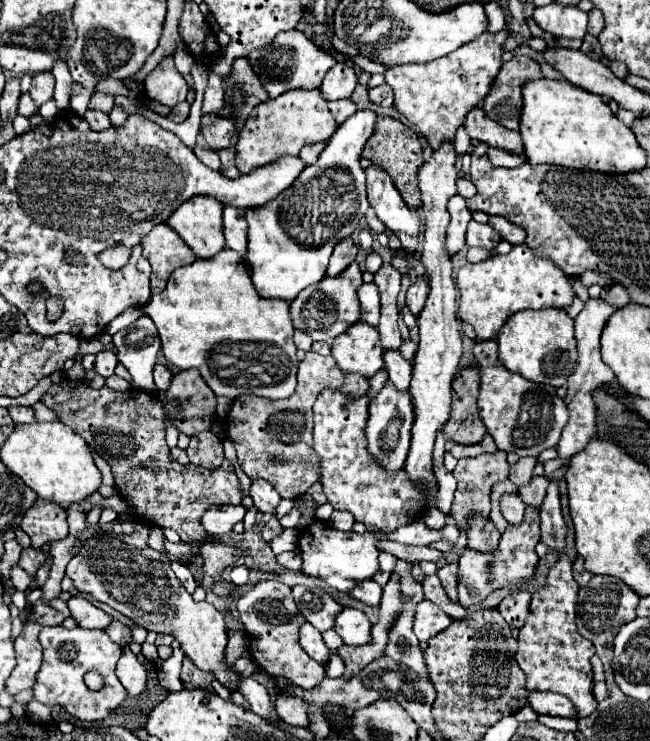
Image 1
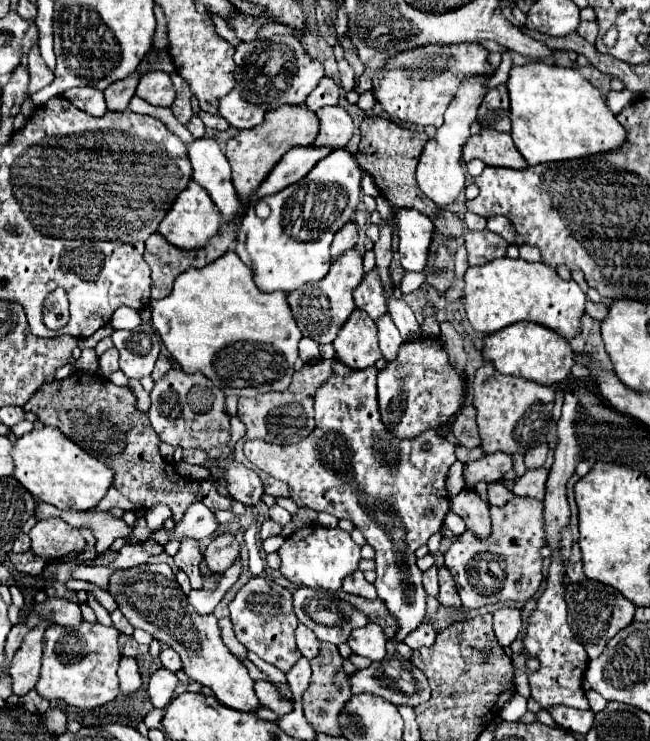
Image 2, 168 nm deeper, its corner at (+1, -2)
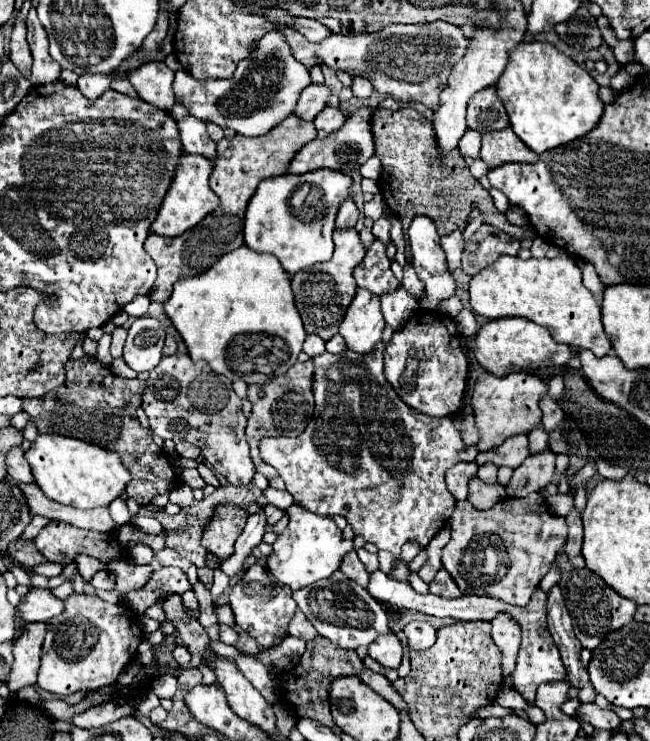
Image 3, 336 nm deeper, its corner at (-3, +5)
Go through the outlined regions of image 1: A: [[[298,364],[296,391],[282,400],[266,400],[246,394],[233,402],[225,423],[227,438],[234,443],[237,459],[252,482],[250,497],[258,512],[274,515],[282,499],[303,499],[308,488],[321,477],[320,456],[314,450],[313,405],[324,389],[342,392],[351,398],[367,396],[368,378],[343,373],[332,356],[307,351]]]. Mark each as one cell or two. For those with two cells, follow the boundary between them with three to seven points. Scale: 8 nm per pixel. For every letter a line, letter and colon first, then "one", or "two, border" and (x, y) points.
A: two, border (252, 482), (258, 479), (265, 480), (282, 498)

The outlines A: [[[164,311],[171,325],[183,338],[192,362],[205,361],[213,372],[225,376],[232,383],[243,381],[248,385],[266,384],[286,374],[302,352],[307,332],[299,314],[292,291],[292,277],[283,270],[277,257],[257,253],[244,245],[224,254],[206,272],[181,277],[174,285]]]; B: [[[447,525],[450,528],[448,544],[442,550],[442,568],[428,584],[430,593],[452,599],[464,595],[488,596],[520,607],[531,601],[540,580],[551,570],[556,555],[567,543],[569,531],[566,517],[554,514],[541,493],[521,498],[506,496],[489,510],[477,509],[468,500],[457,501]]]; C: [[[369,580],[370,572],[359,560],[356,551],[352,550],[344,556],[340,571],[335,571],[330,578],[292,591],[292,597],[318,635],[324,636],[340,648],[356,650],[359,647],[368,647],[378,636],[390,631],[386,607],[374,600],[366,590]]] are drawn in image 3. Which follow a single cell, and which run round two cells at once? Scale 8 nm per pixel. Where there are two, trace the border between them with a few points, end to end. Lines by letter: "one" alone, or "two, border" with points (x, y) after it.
A: one
B: two, border (442, 568), (454, 581), (464, 594)
C: two, border (339, 571), (342, 571), (365, 589)

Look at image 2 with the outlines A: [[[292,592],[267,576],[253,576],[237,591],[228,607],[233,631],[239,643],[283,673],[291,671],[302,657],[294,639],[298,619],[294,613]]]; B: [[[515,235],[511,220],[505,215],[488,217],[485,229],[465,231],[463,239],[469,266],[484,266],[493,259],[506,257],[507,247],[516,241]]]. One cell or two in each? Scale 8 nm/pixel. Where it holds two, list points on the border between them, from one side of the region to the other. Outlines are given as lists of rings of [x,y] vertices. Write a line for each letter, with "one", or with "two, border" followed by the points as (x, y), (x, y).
A: one
B: two, border (486, 228), (500, 234), (510, 243)

